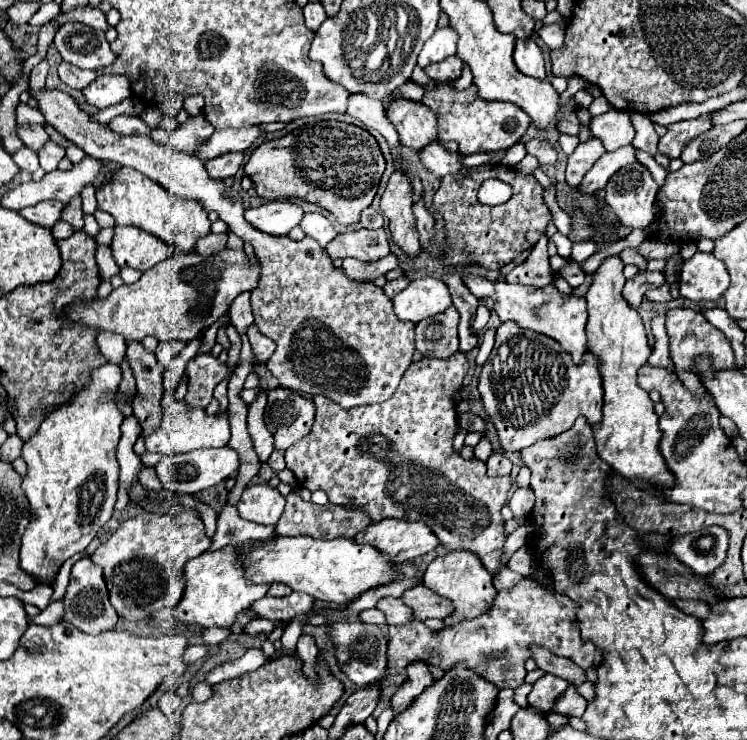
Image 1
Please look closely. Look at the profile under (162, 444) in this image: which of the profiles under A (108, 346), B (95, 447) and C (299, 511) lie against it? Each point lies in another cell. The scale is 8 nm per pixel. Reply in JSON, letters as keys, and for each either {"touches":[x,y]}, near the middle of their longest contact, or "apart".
{"A":"apart","B":"apart","C":"apart"}

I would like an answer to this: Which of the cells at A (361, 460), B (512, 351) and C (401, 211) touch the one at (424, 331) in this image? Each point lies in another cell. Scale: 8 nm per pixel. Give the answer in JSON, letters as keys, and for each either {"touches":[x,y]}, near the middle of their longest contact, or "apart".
{"A":{"touches":[440,358]},"B":"apart","C":"apart"}

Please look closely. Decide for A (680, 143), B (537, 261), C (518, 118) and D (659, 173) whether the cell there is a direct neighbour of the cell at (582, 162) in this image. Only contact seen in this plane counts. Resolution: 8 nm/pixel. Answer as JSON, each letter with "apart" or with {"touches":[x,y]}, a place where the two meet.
{"A":"apart","B":"apart","C":"apart","D":"apart"}

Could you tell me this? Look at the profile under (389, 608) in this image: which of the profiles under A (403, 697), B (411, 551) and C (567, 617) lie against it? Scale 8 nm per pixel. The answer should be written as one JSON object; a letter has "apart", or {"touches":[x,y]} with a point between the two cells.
{"A":"apart","B":"apart","C":{"touches":[400,624]}}

